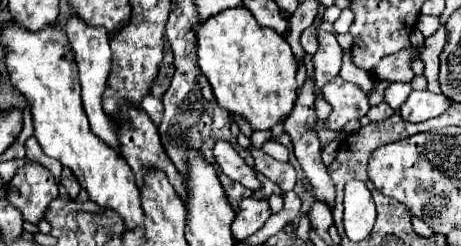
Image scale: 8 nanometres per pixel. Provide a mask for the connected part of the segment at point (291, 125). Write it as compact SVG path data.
M306 79L304 81L304 87L300 89L300 95L298 95L298 101L292 109L292 113L288 115L288 119L284 121L284 131L290 135L292 139L292 145L294 145L294 153L296 153L296 159L298 163L302 165L314 193L316 193L316 199L328 203L330 207L334 205L334 185L332 185L332 179L320 159L320 139L318 139L318 131L316 131L316 109L314 109L314 101L316 101L316 81L314 79Z

